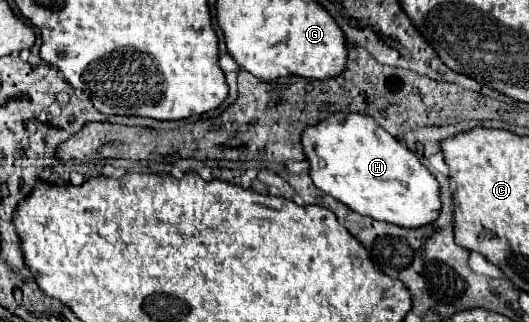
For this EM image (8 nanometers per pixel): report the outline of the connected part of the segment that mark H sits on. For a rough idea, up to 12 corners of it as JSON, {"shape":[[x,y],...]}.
{"shape":[[370,116],[306,128],[312,182],[350,210],[432,224],[438,180]]}

